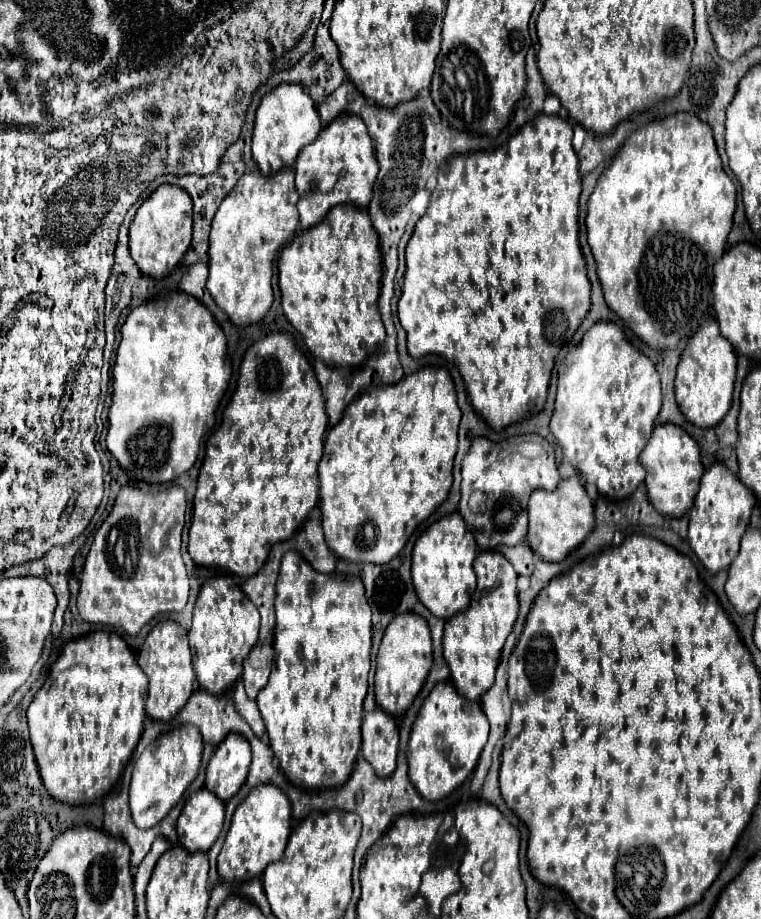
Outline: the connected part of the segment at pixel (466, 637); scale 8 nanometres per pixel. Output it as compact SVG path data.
M482 550L474 562L478 588L472 594L468 610L446 620L444 626L444 660L450 666L450 676L466 698L478 700L494 682L494 670L500 660L500 650L512 632L518 616L518 590L512 564L496 550Z

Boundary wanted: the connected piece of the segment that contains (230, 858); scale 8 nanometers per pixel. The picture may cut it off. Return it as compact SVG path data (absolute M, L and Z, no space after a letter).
M256 786L236 808L224 846L218 854L218 876L224 882L258 878L270 862L282 858L290 836L290 800L278 786Z

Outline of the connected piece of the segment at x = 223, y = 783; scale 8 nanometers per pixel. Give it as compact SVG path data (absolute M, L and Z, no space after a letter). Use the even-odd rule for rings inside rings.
M228 734L206 768L206 788L222 802L230 800L246 782L250 768L250 746L242 734Z

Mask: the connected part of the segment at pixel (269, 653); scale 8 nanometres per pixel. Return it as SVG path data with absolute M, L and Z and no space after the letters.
M258 642L252 652L244 658L244 674L242 682L250 700L256 700L258 692L266 686L268 674L274 662L274 648L270 644Z

